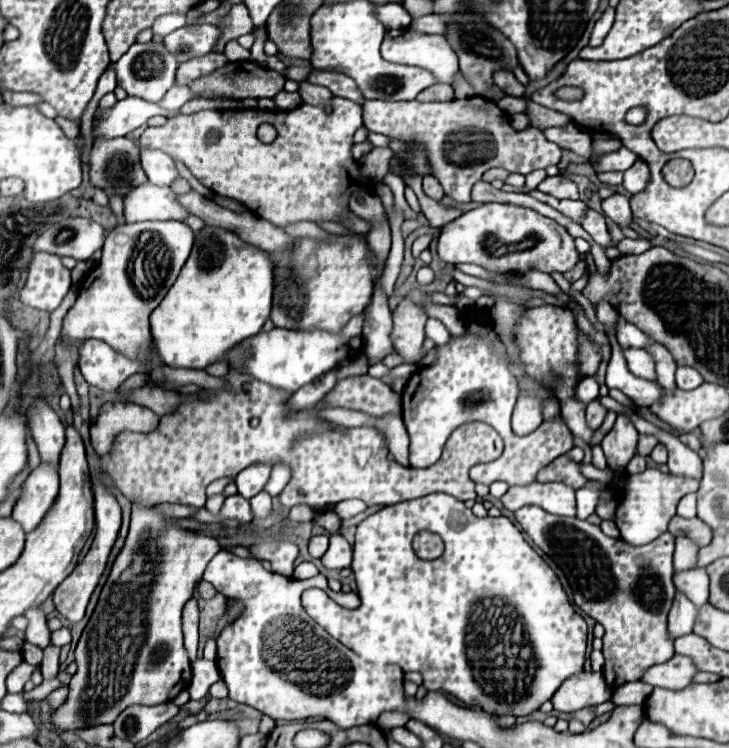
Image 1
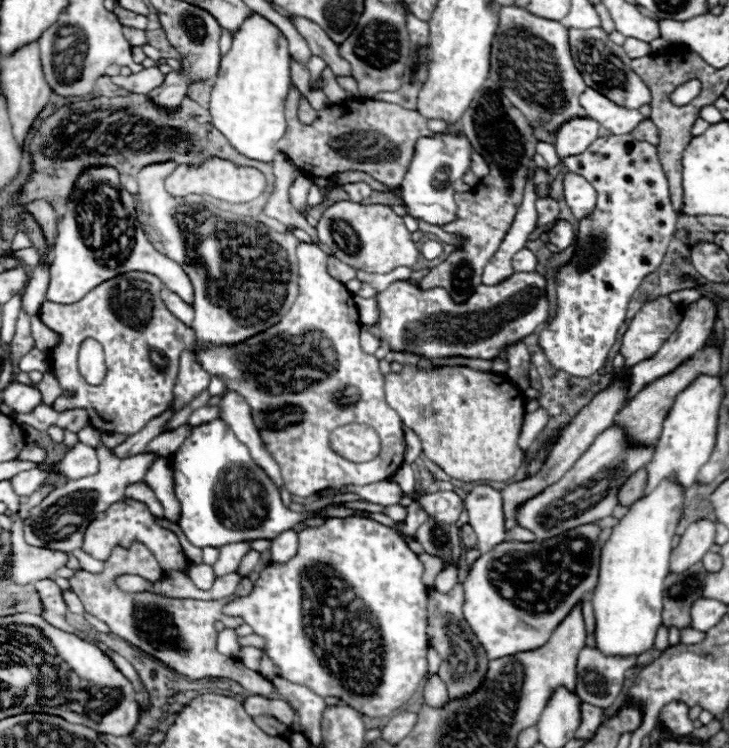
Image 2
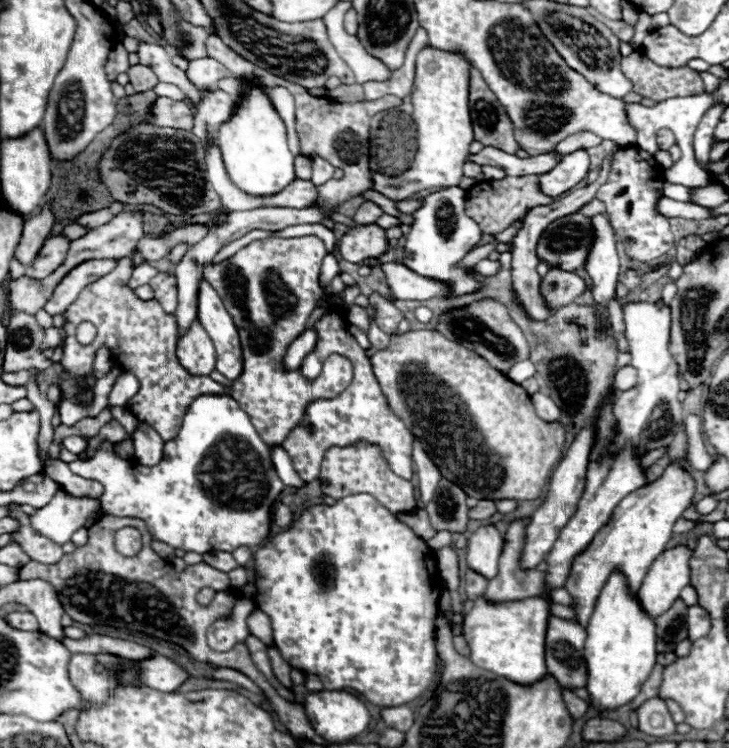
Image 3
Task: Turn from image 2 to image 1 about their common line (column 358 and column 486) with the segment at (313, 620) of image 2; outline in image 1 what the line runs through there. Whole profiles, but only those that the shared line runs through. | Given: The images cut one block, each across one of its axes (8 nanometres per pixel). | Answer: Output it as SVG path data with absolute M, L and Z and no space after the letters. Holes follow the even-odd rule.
M428 494L424 498L416 498L416 500L408 500L408 502L400 502L388 508L382 508L380 512L368 516L364 522L358 524L356 530L356 544L354 544L354 558L352 558L352 570L357 586L357 594L362 600L362 604L356 610L348 610L338 606L332 598L326 596L324 590L306 590L302 594L302 606L304 610L310 614L310 618L314 618L330 636L334 636L336 640L340 640L344 646L352 648L358 656L374 662L374 660L388 660L382 664L398 664L404 672L420 672L424 682L422 686L430 692L434 690L444 690L446 694L452 694L454 698L462 700L466 706L478 706L480 710L494 714L494 716L526 716L534 710L540 708L542 702L550 700L554 696L554 692L558 690L558 686L574 676L580 674L584 670L584 656L586 656L586 622L580 614L574 612L572 604L568 602L568 596L558 580L558 576L554 574L554 570L528 546L528 542L522 538L522 532L504 516L500 518L476 518L472 514L470 508L464 506L464 502L456 500L450 494ZM420 530L430 530L442 536L444 540L444 554L436 560L420 560L414 550L412 550L412 538L416 536L416 532Z

